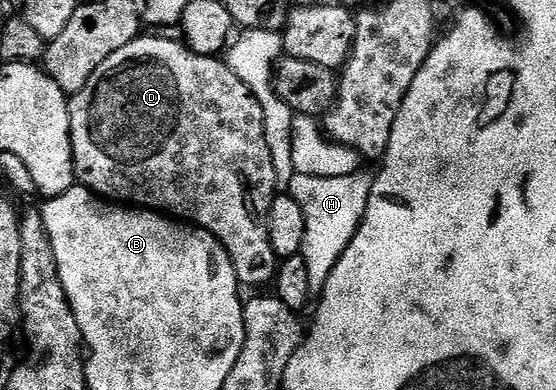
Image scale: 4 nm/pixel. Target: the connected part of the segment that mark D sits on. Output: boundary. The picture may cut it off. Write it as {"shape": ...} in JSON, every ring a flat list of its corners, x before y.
{"shape":[[142,34,134,41,121,46,110,57,105,58,95,73,88,78,87,85,69,101,71,116,71,146,74,155,75,178,81,187,89,188,97,196,123,206,137,206,155,212,161,212,171,218,177,218,196,228,202,228,212,233,228,250,228,258,232,258,232,266,238,275,239,285,266,284,269,285,278,274,279,258,270,245,268,234,268,214,276,195,278,183,276,170,272,166,272,154,268,150,266,137,266,119,260,102,252,94,252,90,238,75,231,70,225,59,218,56,201,56,185,43,177,39,169,40,166,34]]}

